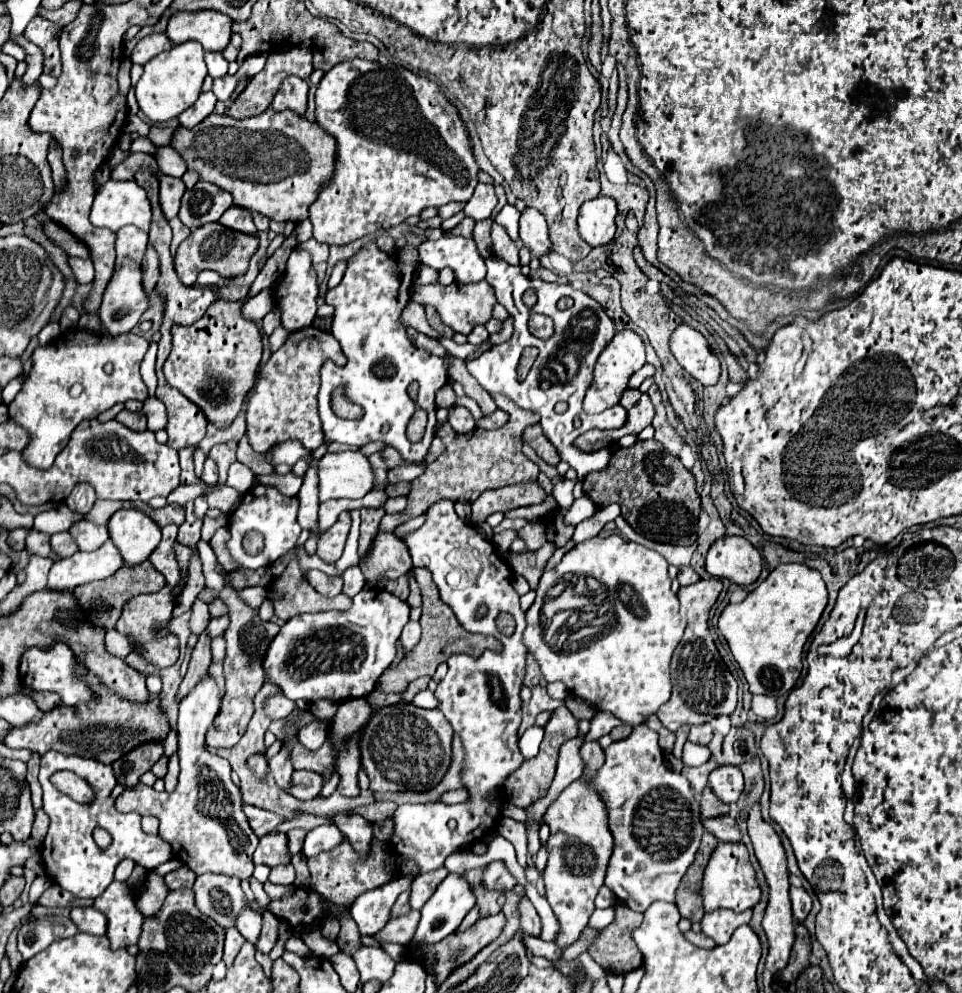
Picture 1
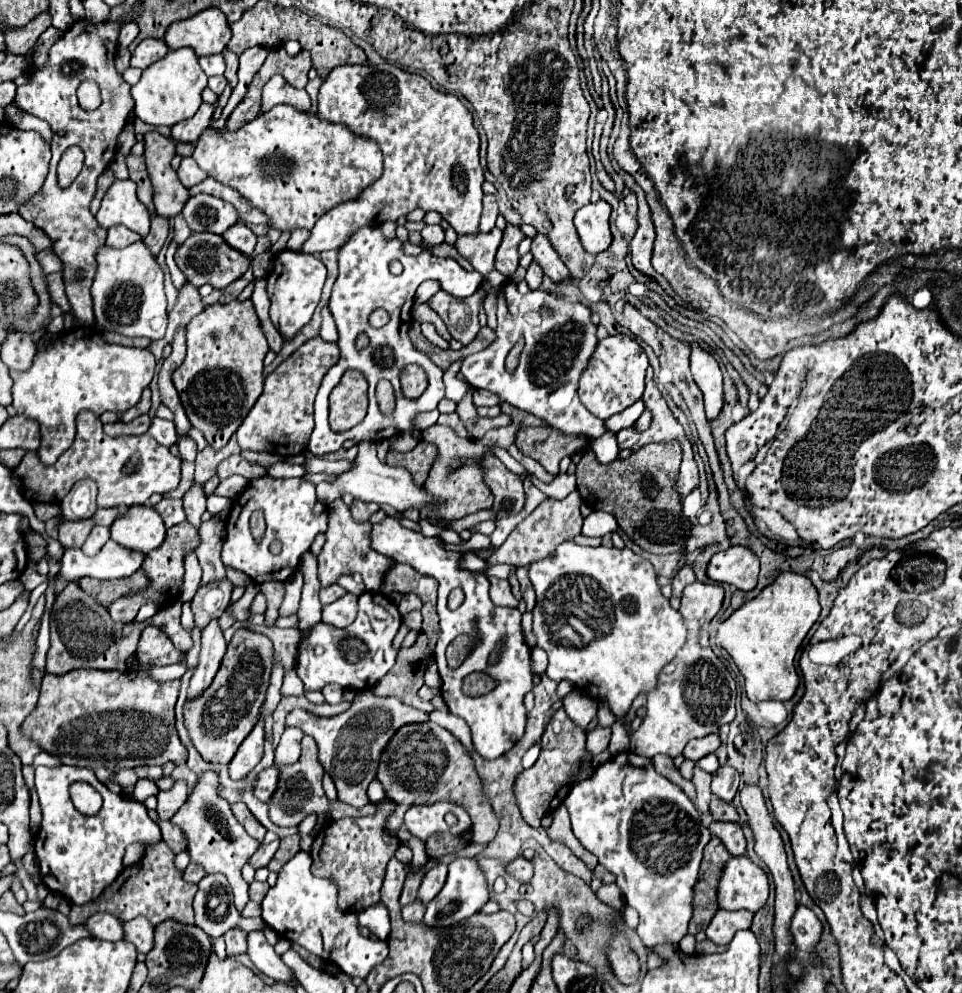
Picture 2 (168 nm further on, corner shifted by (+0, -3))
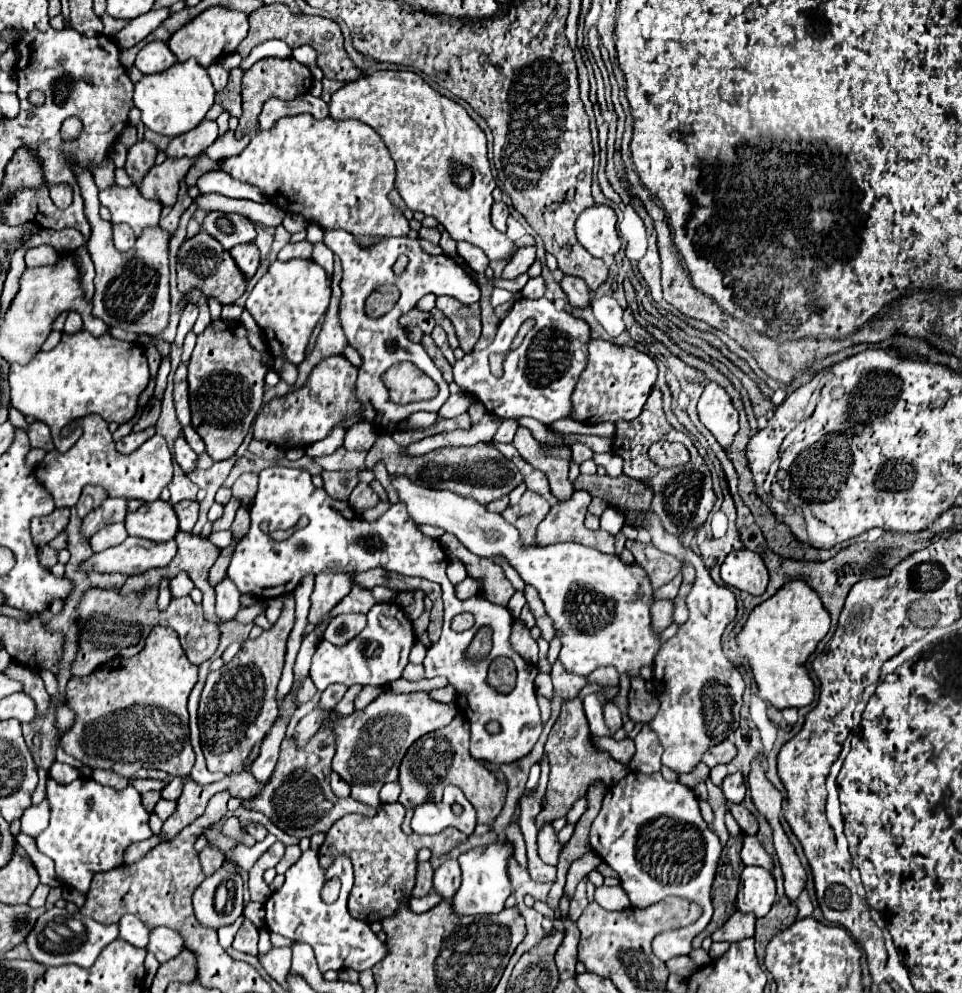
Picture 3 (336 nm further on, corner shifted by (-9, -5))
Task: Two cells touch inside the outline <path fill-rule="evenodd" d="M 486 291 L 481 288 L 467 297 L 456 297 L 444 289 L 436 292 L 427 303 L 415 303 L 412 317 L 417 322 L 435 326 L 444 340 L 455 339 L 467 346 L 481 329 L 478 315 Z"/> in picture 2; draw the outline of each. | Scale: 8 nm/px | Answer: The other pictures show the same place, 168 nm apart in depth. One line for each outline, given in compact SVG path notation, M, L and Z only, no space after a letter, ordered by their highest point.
M481 288L467 297L456 297L444 289L436 292L427 304L438 313L448 332L458 342L467 346L476 339L481 329L478 315L486 291Z
M415 303L415 305L413 305L412 317L417 322L427 322L435 326L438 335L442 336L444 340L450 341L452 339L452 335L448 332L442 318L440 318L438 313L432 310L427 303Z

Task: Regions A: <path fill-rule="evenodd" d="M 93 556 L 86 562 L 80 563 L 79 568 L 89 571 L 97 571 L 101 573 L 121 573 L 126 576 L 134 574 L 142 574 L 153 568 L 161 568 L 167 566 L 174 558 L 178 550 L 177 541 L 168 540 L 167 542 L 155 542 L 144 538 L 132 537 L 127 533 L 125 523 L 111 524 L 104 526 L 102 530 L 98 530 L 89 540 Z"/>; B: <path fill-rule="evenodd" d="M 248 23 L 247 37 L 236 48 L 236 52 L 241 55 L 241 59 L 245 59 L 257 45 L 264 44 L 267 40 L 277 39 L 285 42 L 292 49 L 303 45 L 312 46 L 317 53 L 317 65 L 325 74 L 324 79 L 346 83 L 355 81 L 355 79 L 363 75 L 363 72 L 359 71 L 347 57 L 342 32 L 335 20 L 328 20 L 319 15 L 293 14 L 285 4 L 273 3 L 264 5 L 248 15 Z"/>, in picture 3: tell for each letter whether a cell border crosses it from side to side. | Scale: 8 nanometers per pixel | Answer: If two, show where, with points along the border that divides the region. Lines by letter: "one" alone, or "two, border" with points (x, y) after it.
A: two, border (128, 535), (116, 545), (94, 553)
B: one

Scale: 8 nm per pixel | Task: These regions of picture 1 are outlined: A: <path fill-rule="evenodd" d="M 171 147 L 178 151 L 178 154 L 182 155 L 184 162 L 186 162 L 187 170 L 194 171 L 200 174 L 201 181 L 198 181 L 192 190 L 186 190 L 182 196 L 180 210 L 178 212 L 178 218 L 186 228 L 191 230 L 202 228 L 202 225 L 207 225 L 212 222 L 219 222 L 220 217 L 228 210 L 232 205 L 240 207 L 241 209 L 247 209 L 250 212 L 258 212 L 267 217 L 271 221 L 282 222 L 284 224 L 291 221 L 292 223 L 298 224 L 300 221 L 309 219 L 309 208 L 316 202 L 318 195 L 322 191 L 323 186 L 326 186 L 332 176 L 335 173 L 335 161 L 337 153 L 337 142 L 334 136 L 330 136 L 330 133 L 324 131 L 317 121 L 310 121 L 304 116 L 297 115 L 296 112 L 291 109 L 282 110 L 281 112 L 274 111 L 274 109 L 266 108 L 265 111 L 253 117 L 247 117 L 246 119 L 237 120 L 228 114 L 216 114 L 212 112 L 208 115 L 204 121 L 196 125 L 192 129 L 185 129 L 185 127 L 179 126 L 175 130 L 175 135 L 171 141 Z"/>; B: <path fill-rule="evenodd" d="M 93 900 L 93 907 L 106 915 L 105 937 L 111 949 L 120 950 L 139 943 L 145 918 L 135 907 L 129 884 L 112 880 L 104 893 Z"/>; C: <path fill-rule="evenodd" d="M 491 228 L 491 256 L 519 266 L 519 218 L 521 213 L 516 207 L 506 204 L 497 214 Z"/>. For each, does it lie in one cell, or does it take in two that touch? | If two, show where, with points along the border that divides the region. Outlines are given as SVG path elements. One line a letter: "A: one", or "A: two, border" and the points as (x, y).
A: two, border (201, 180), (208, 180), (226, 190), (230, 194), (233, 204)
B: one
C: two, border (495, 222), (501, 224), (516, 243)

